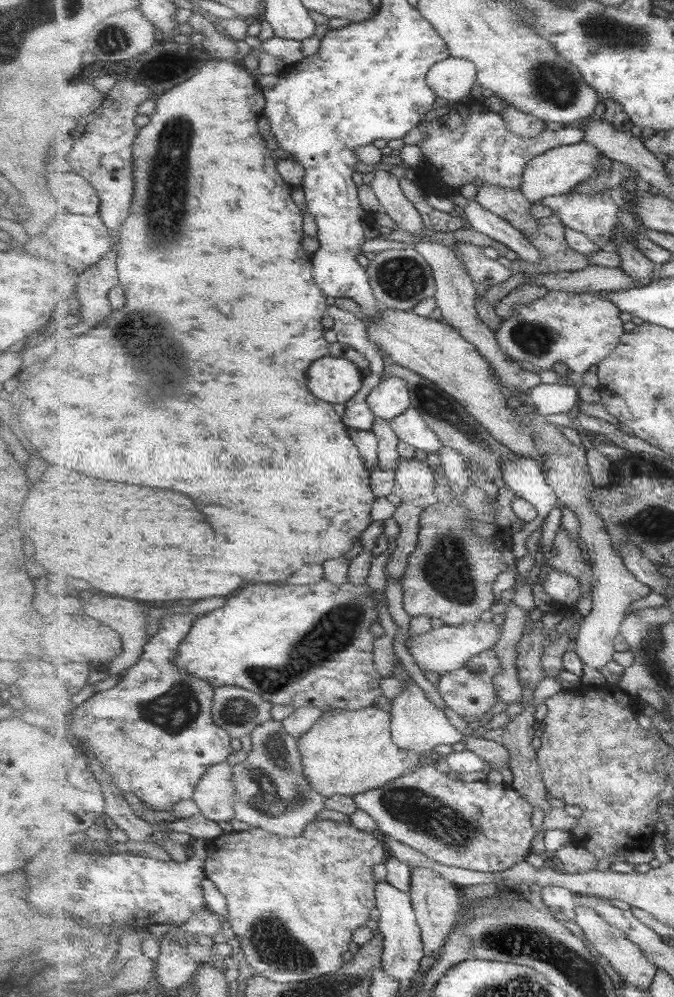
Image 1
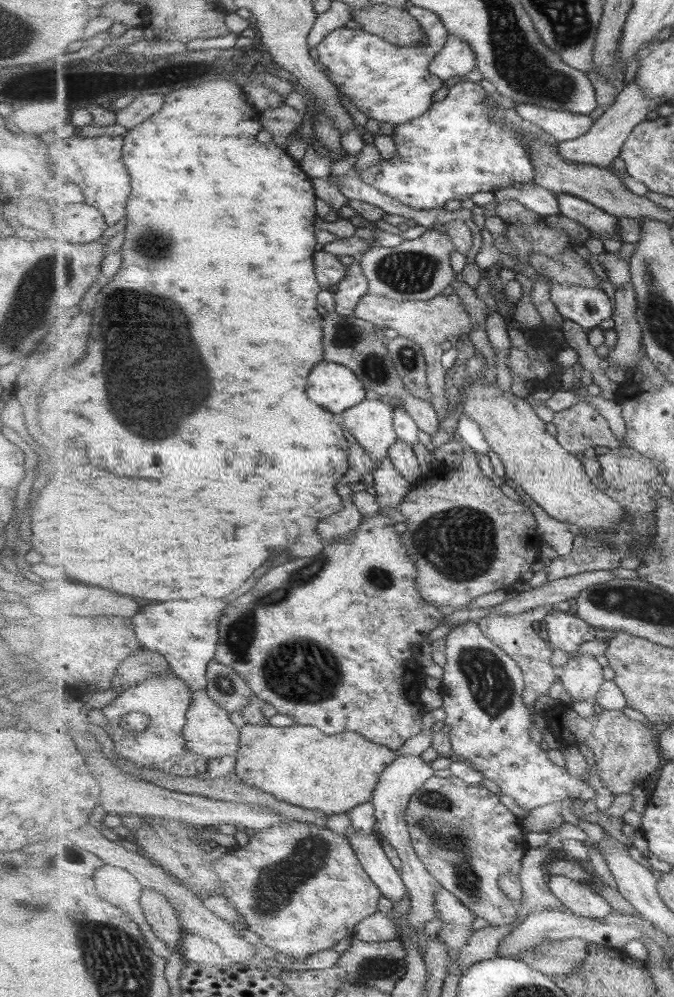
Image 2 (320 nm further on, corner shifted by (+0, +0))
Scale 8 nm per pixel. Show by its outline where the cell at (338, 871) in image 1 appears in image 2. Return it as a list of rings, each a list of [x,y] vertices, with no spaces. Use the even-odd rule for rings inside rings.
[[[287,820],[273,828],[258,831],[252,836],[247,846],[236,845],[233,848],[229,848],[227,855],[214,861],[214,869],[219,873],[219,876],[224,882],[224,895],[233,902],[237,912],[242,914],[248,926],[248,930],[256,932],[261,936],[262,944],[264,944],[266,948],[273,949],[280,954],[283,960],[288,961],[288,959],[290,959],[291,962],[304,962],[308,956],[337,946],[337,942],[343,940],[343,938],[353,938],[356,934],[356,926],[362,920],[365,920],[365,918],[377,912],[377,908],[379,908],[377,904],[379,904],[379,898],[381,898],[382,894],[382,890],[377,886],[377,883],[363,868],[358,854],[354,850],[354,847],[351,846],[348,835],[336,834],[327,829],[325,825],[323,827],[317,827],[313,825],[313,823],[295,820]]]

